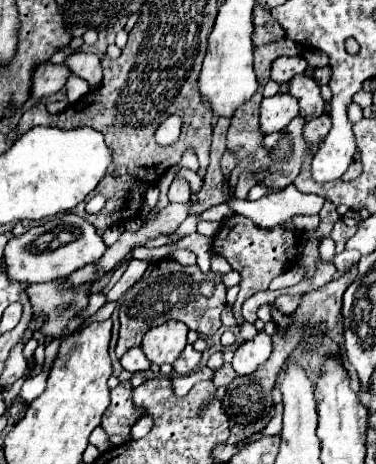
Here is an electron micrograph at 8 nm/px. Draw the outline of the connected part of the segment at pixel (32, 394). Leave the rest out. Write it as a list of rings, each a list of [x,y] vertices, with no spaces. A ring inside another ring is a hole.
[[[39,372],[37,376],[29,376],[23,386],[19,396],[29,404],[31,400],[35,400],[43,390],[45,390],[45,380],[47,380],[47,372]]]

